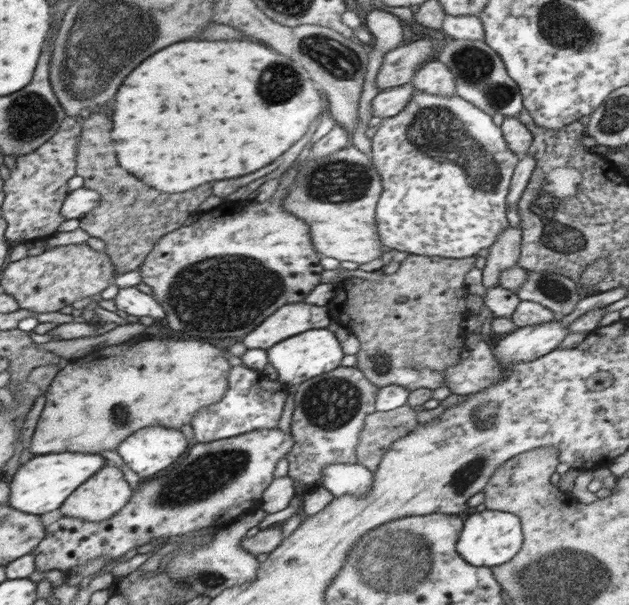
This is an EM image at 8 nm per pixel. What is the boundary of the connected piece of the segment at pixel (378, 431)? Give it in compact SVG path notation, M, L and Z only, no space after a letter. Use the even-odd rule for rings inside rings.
M405 403L390 411L374 411L368 415L354 451L357 463L372 473L376 471L390 445L416 427L416 413Z

